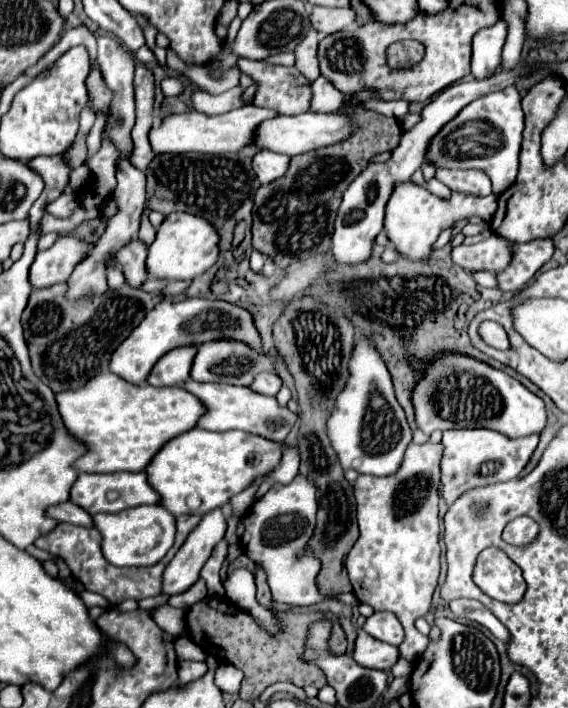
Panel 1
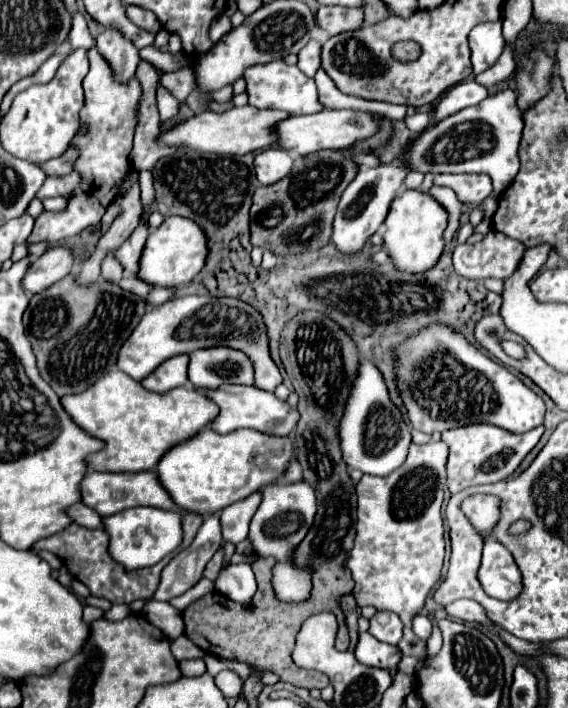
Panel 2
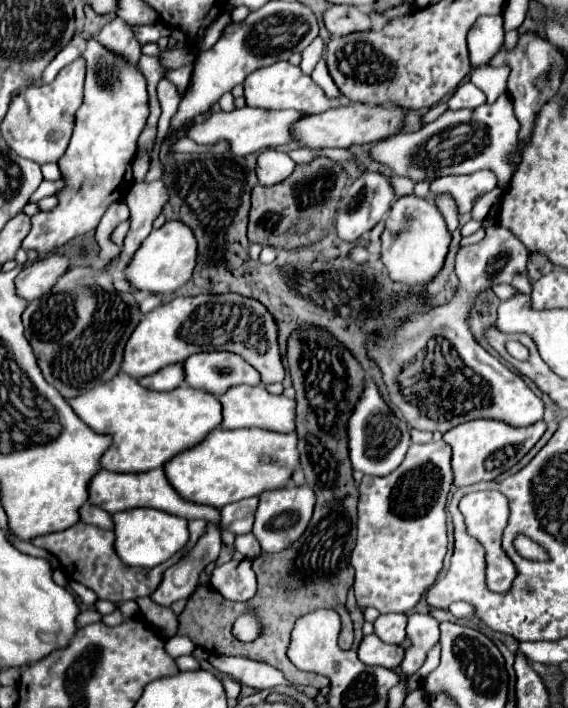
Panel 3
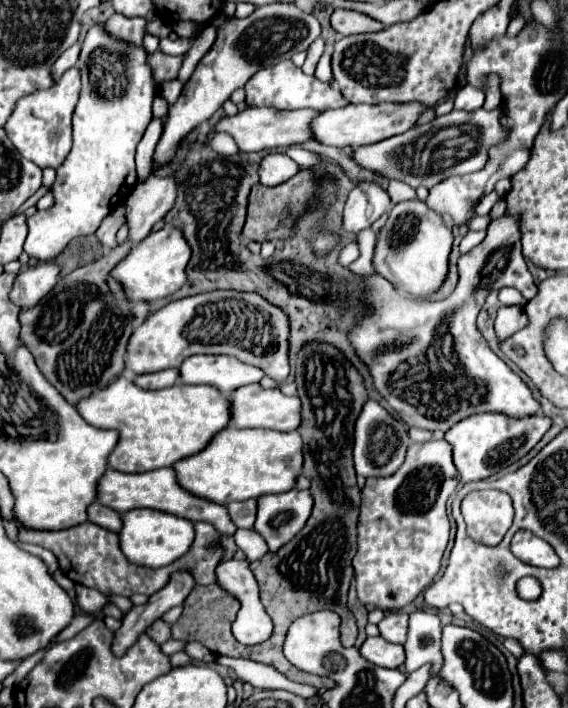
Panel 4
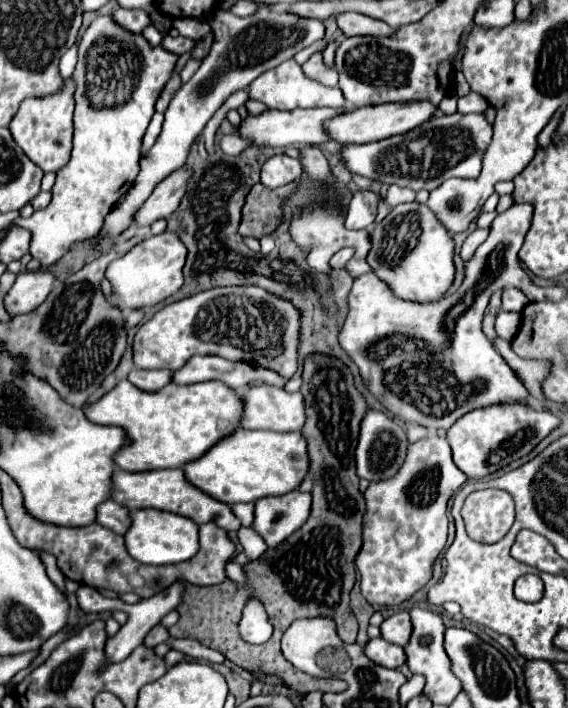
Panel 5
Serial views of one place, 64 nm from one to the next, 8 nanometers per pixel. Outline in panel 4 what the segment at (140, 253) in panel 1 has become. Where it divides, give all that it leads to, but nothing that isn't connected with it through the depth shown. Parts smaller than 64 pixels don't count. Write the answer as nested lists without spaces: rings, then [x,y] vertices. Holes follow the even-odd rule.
[[[150,176],[144,182],[138,182],[130,192],[128,200],[128,228],[132,244],[142,242],[152,226],[164,218],[164,214],[172,208],[176,198],[176,182],[174,178],[154,178]]]

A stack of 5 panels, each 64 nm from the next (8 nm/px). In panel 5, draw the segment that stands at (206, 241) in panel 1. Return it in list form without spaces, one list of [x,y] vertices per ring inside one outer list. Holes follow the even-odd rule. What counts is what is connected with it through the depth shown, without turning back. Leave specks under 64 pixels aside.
[[[164,230],[162,234],[150,236],[150,238],[142,240],[140,244],[136,244],[136,248],[132,248],[126,256],[114,260],[106,270],[106,278],[112,282],[114,292],[118,296],[116,306],[122,310],[146,308],[146,306],[154,306],[154,304],[166,300],[168,296],[172,296],[174,292],[178,292],[180,286],[184,284],[182,266],[184,266],[186,254],[188,254],[188,250],[184,248],[182,240],[176,238],[174,232]]]

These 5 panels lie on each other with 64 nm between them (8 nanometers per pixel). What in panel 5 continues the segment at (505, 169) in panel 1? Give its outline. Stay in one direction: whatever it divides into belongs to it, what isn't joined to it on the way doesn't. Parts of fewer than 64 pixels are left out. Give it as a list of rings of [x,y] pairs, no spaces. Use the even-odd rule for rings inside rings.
[[[450,114],[450,116],[440,116],[440,118],[430,118],[428,122],[420,124],[418,128],[414,128],[412,132],[400,134],[400,136],[390,136],[372,144],[348,144],[342,150],[342,158],[344,164],[350,172],[356,172],[360,176],[372,178],[372,180],[380,180],[386,184],[398,184],[398,186],[408,186],[412,190],[422,190],[426,188],[428,192],[438,188],[444,180],[458,176],[458,178],[476,178],[480,174],[482,168],[482,156],[484,150],[488,148],[488,144],[492,142],[492,124],[484,118],[484,114]]]

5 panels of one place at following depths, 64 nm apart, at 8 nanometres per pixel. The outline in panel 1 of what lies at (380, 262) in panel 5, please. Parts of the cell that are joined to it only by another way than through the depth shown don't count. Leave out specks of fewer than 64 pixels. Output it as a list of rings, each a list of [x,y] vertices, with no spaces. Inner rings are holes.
[[[408,180],[406,184],[396,184],[396,188],[392,190],[392,196],[386,204],[384,228],[388,232],[390,242],[402,256],[408,256],[410,260],[426,260],[432,252],[432,244],[436,242],[442,230],[454,226],[458,220],[468,220],[468,216],[480,216],[482,220],[488,222],[494,216],[494,212],[496,212],[494,194],[480,198],[480,196],[468,196],[464,192],[452,192],[452,196],[444,200]]]

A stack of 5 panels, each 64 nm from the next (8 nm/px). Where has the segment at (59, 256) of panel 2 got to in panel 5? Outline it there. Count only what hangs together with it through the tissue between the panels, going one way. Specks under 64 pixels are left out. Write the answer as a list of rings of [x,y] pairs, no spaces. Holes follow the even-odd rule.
[[[48,270],[20,272],[14,286],[10,288],[10,292],[4,298],[6,310],[12,316],[32,312],[46,300],[52,286],[54,286],[54,274]]]

